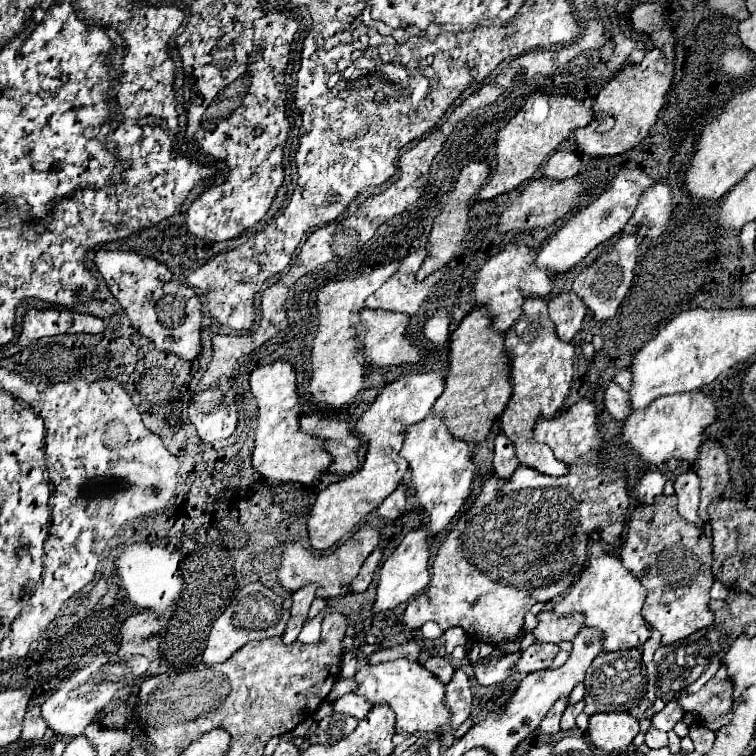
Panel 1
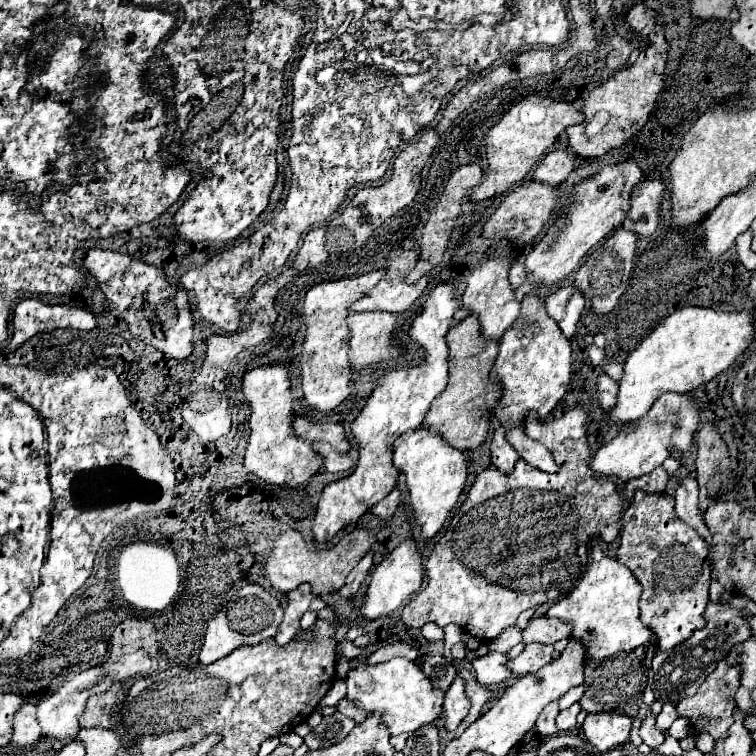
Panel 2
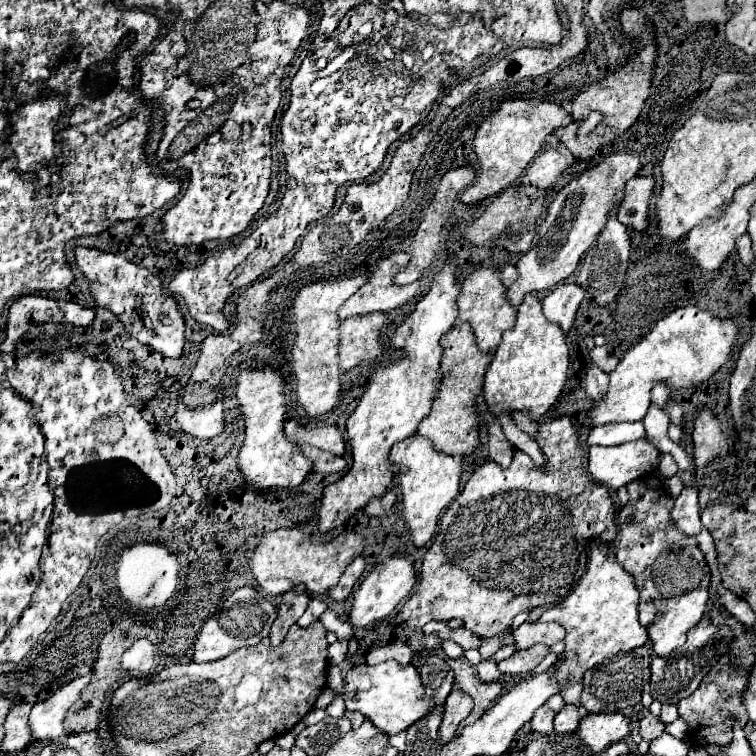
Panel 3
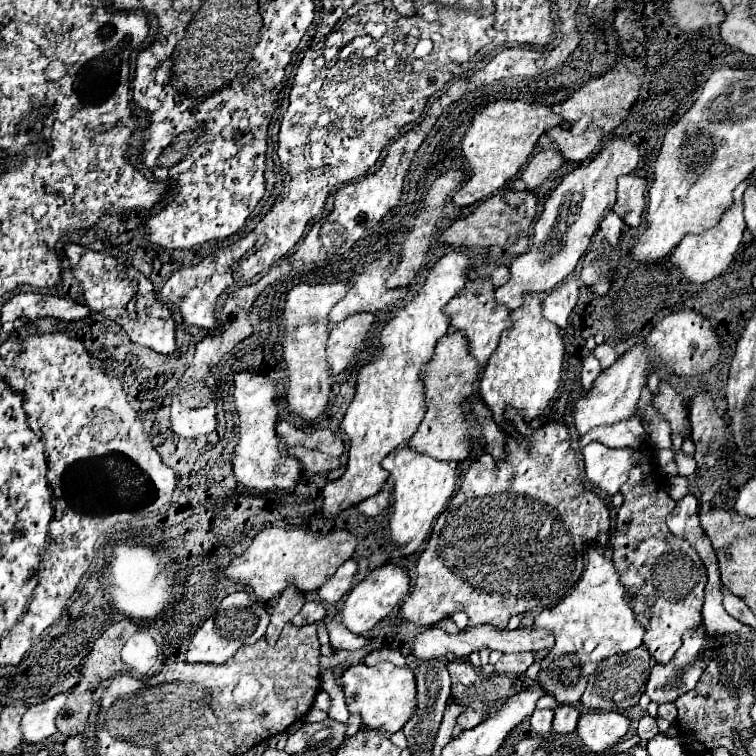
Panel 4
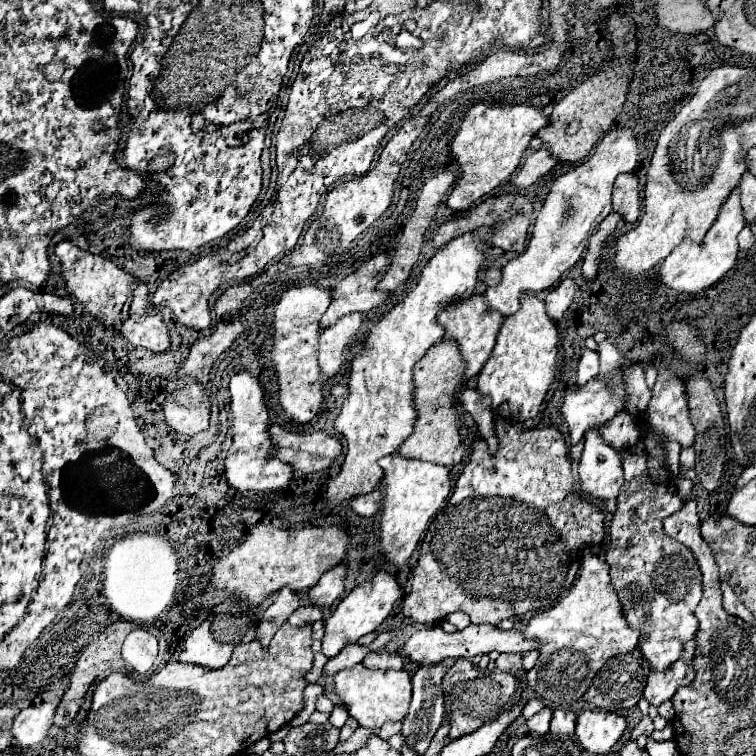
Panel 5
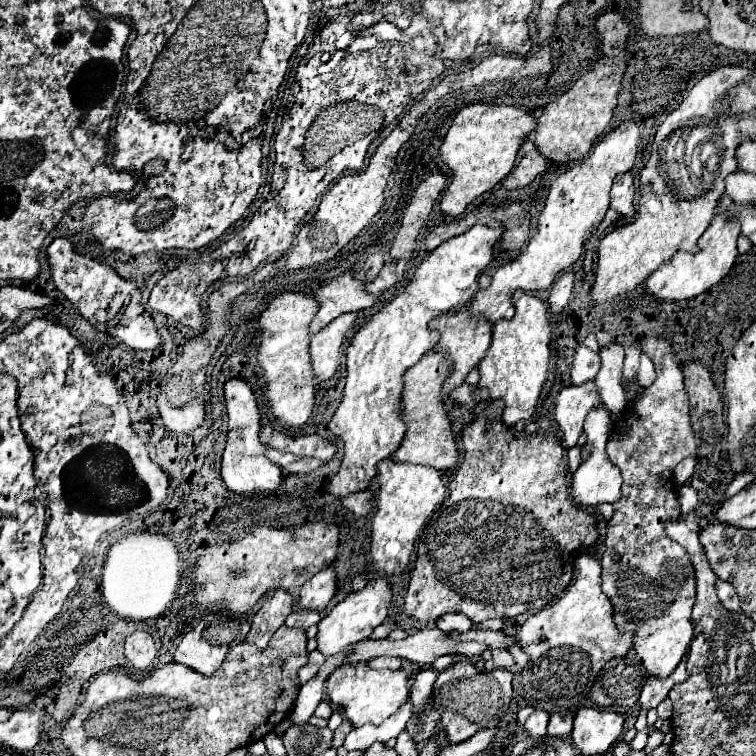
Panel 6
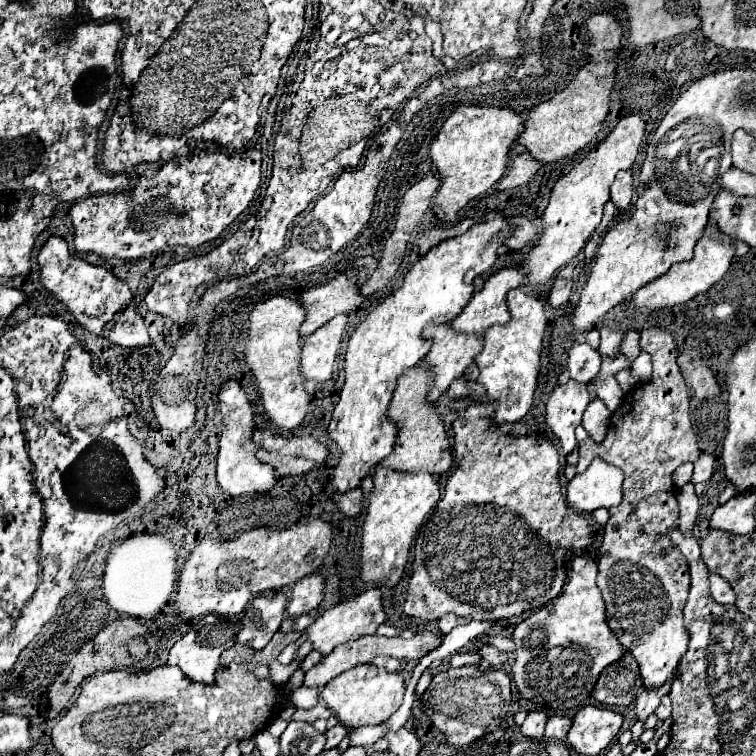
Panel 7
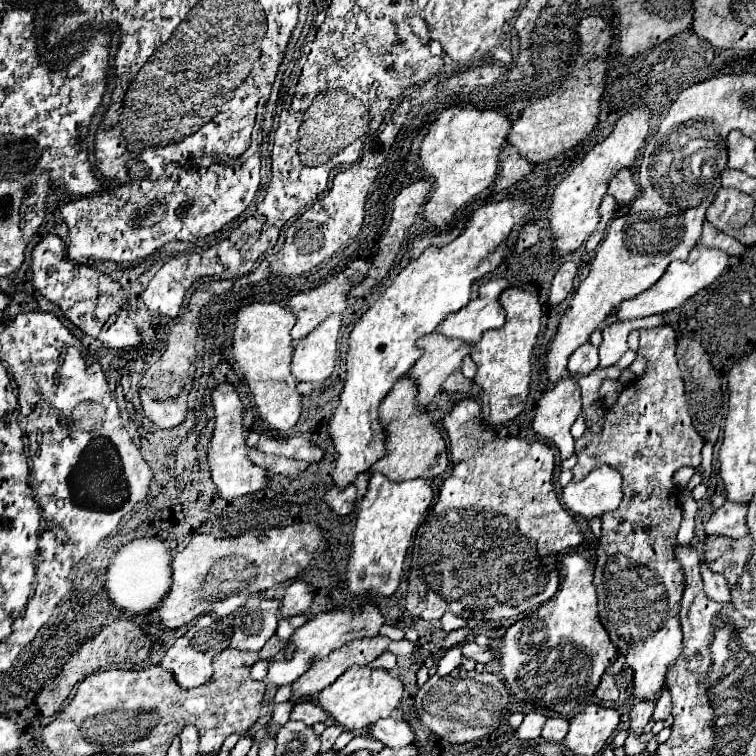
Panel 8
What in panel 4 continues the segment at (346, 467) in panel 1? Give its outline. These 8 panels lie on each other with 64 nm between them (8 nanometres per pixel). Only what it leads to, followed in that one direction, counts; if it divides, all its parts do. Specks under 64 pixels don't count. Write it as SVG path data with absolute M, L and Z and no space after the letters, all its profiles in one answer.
M290 448L288 456L294 456L296 460L300 460L304 472L326 472L340 466L338 458L332 458L316 450L306 450L306 448Z

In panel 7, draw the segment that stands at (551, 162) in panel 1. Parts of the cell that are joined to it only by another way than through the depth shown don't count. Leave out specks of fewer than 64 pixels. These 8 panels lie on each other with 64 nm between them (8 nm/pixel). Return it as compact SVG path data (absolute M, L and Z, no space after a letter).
M522 152L522 154L516 154L510 158L508 162L508 168L504 172L504 176L500 178L500 182L496 184L496 190L508 190L508 188L516 188L524 182L528 182L536 170L540 168L542 164L536 162L528 152Z

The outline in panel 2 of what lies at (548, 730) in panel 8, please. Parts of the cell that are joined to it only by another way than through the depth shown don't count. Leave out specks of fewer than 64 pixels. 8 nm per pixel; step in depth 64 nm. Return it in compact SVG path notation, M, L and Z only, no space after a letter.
M578 702L572 704L570 708L562 710L562 712L558 714L558 718L556 718L556 726L558 726L558 730L560 730L560 732L574 732L574 730L578 728L578 724L576 724L576 716L578 716L578 712L580 712L580 704L578 704Z

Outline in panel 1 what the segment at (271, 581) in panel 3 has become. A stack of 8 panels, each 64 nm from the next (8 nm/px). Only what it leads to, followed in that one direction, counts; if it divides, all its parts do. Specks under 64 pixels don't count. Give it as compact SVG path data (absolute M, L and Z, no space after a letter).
M362 526L352 538L342 542L334 552L330 554L314 554L306 550L298 540L288 540L282 546L282 560L276 570L278 582L284 590L294 592L296 588L302 588L306 584L318 584L316 596L318 598L334 598L334 596L344 596L348 592L348 584L352 578L358 574L360 564L368 558L368 554L378 546L380 534L372 526Z

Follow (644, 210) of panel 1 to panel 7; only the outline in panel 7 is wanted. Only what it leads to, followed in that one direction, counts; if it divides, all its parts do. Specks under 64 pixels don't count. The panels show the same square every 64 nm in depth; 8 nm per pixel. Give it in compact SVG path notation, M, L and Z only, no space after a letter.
M630 170L618 172L616 180L612 182L612 188L610 188L610 200L616 204L616 208L628 210L632 196L634 196L634 180L632 180Z

